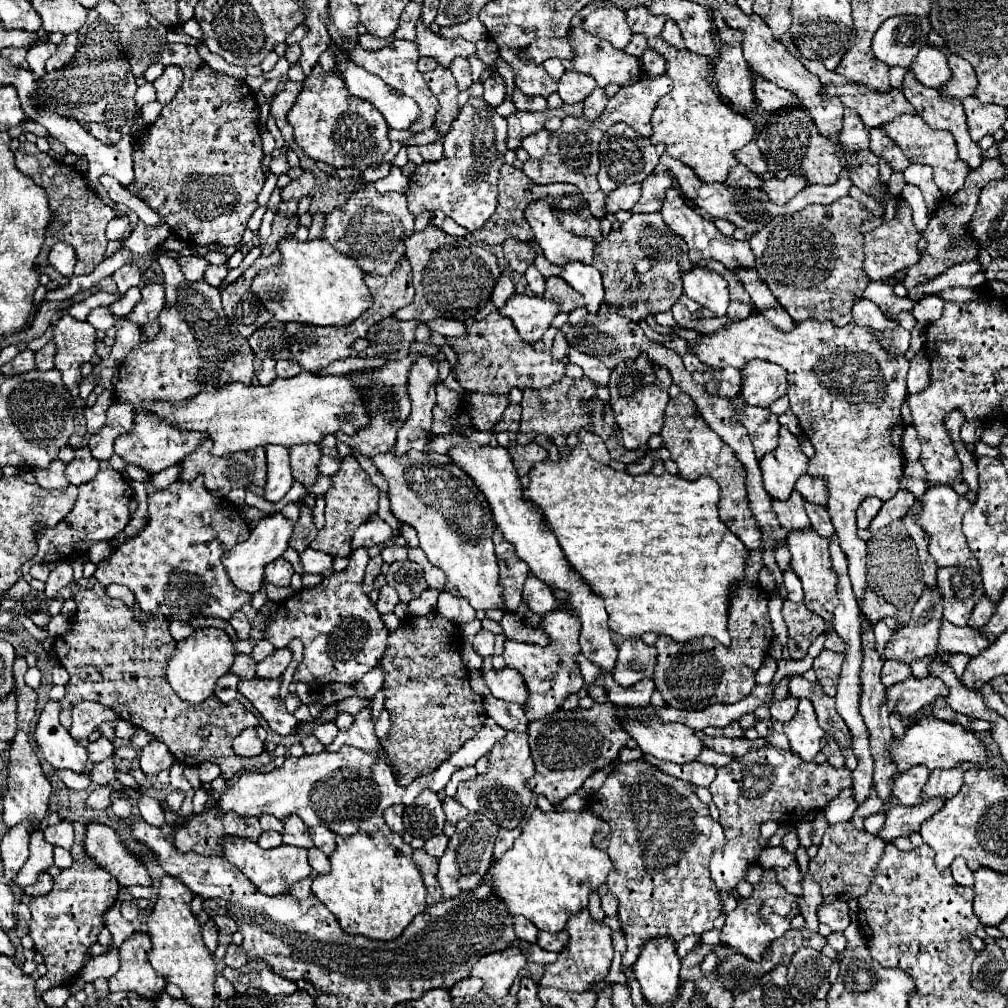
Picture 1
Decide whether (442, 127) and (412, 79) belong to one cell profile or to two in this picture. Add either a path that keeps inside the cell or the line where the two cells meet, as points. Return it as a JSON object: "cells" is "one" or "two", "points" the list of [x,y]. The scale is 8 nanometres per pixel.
{"cells":"two","points":[[423,74],[424,79],[426,80],[428,87],[430,88],[430,91],[433,93],[433,96],[436,96],[438,102],[434,126]]}

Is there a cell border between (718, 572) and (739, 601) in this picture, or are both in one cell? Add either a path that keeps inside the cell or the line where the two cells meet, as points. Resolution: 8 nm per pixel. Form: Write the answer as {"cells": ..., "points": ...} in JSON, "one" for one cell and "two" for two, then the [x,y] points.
{"cells":"two","points":[[732,640],[728,621],[730,593],[734,590],[734,584],[744,577],[744,561],[749,559],[749,550]]}

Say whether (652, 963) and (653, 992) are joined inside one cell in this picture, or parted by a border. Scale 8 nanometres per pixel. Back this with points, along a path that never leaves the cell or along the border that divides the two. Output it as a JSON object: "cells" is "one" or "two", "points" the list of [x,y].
{"cells":"one","points":[[654,978]]}

